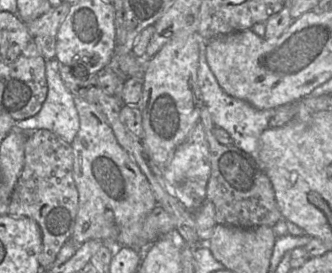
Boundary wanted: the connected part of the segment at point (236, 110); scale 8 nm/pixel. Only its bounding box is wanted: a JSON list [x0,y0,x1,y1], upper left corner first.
[198,40,275,161]

